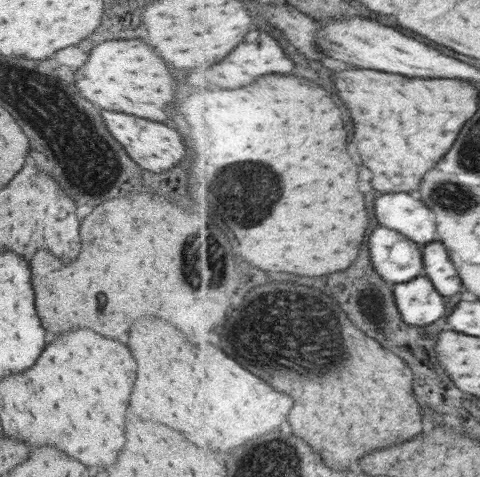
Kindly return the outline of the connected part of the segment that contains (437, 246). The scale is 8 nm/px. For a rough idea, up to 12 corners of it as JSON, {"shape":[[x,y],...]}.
{"shape":[[443,241],[424,246],[425,274],[444,296],[464,290]]}

